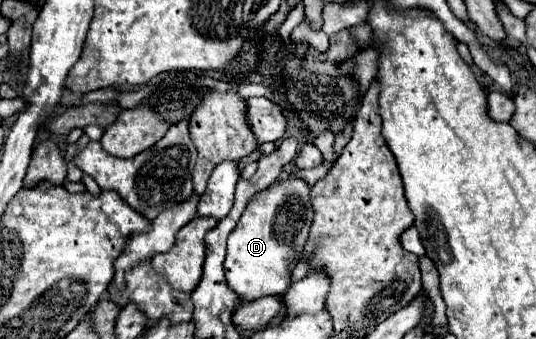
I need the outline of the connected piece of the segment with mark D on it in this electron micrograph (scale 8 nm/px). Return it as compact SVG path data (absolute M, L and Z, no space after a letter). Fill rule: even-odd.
M289 175L283 181L275 181L271 187L253 195L247 203L241 219L227 241L225 275L229 287L243 299L253 301L265 295L283 295L291 281L291 271L299 261L301 247L309 235L313 223L313 207L309 201L311 187Z

